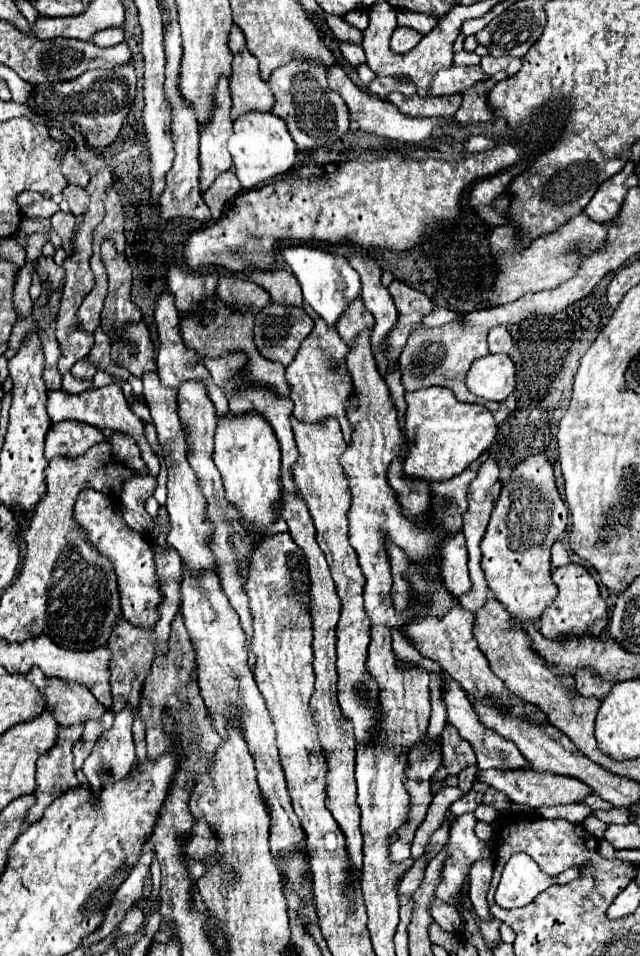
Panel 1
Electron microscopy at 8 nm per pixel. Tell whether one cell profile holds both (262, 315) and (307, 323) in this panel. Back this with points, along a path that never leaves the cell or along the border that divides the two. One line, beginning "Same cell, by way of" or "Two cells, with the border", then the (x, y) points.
Same cell, by way of (285, 319)

